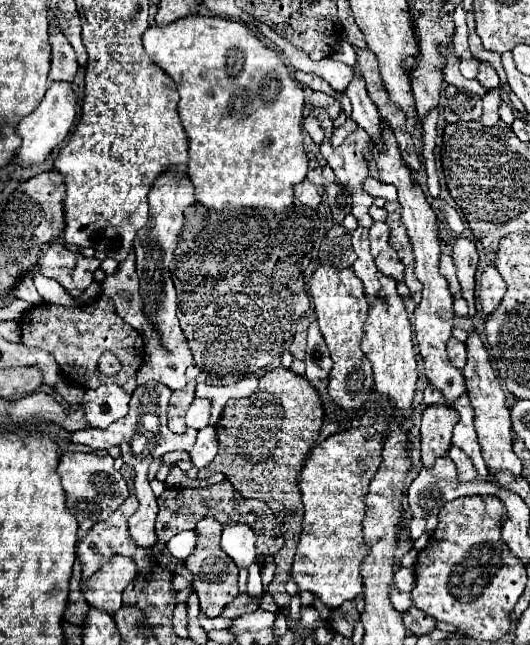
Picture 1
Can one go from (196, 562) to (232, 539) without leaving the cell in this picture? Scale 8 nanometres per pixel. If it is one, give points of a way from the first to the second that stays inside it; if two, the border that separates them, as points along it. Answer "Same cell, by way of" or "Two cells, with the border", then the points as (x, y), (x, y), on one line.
Two cells, with the border (224, 526), (220, 546), (240, 569)

